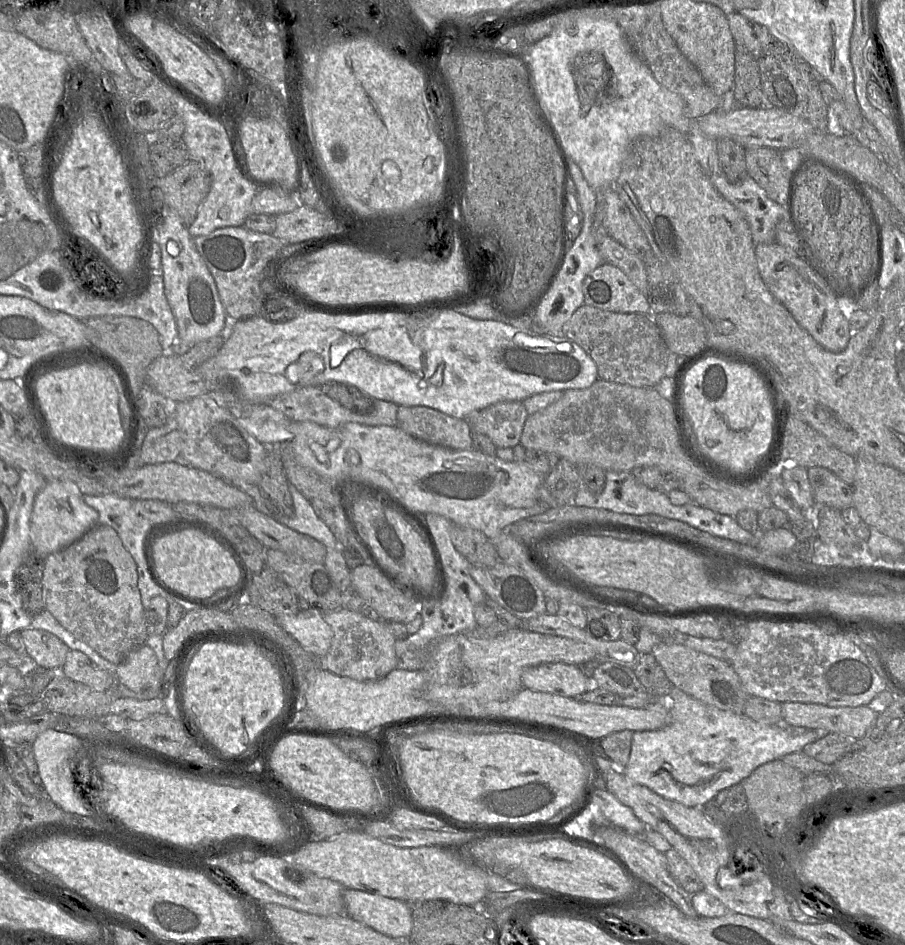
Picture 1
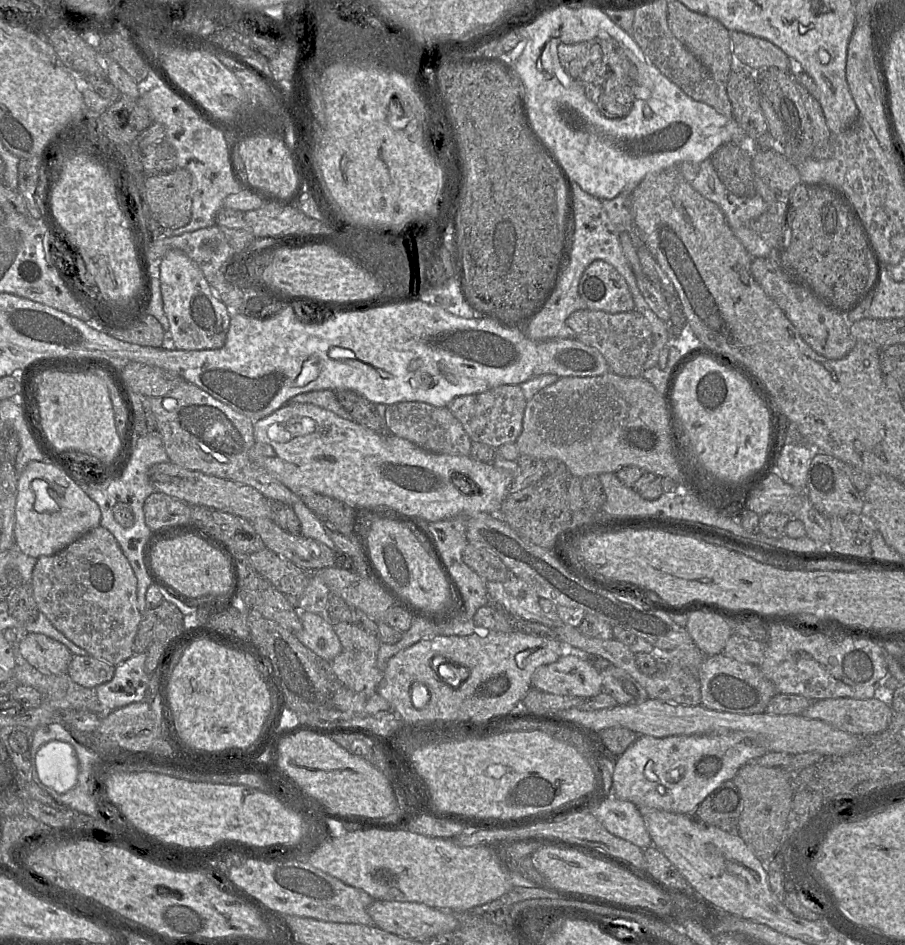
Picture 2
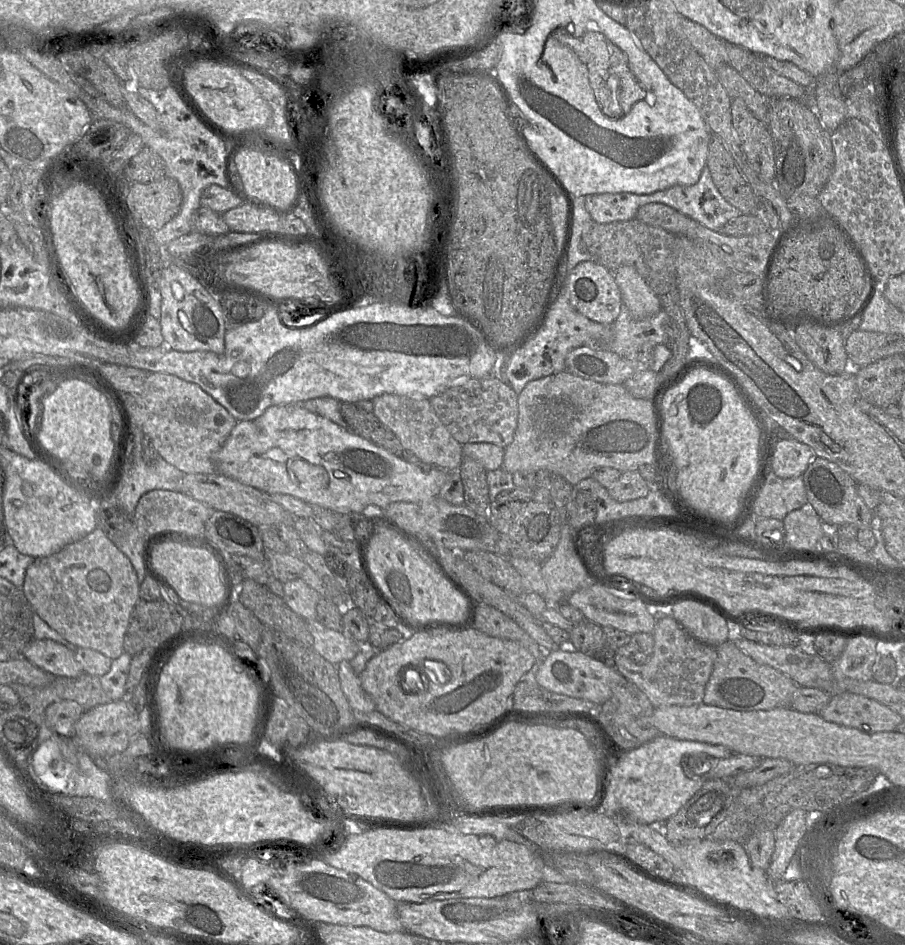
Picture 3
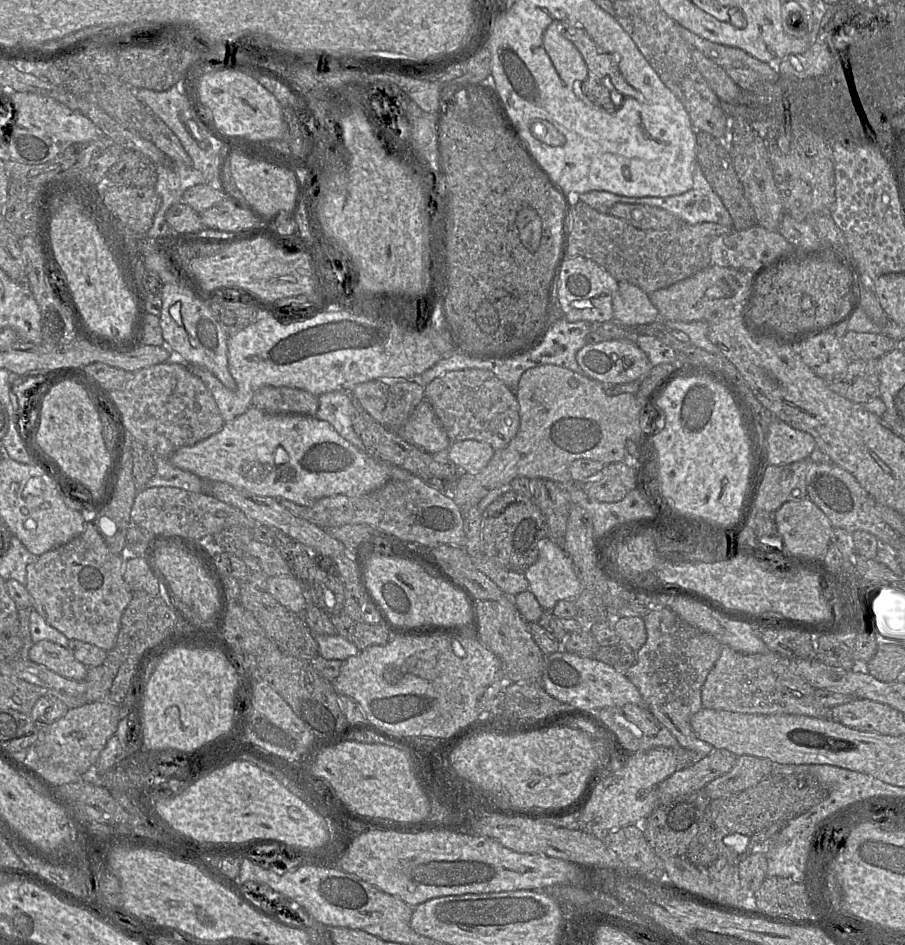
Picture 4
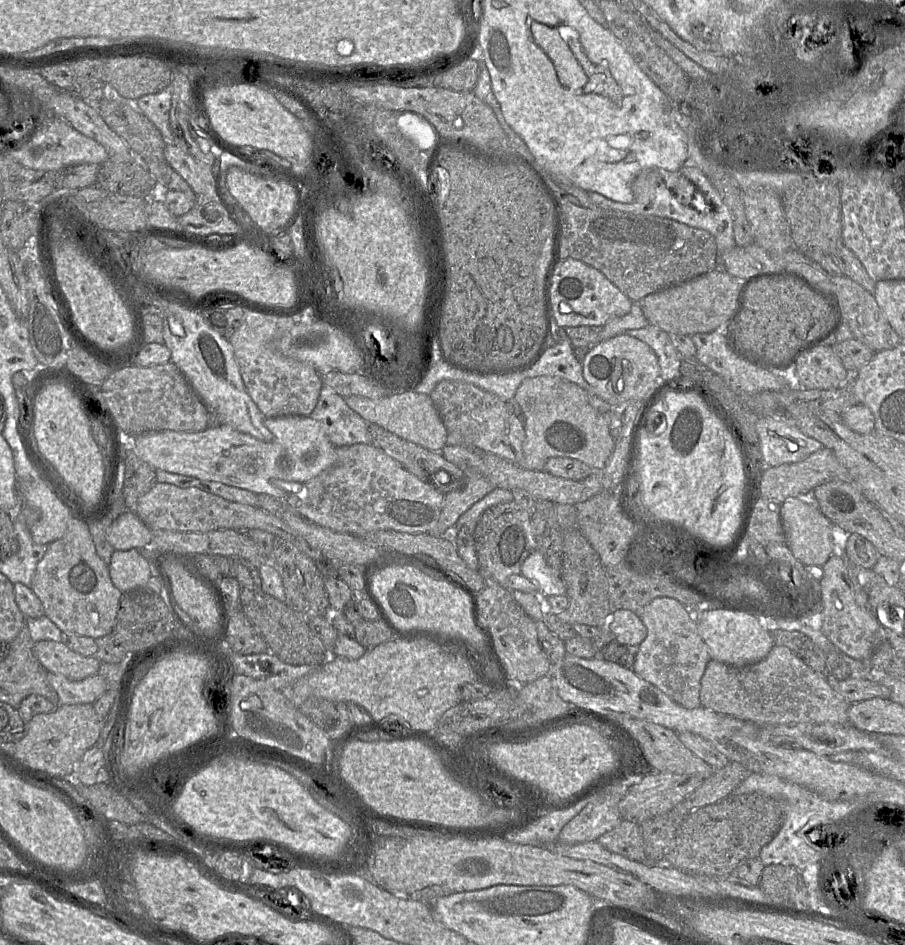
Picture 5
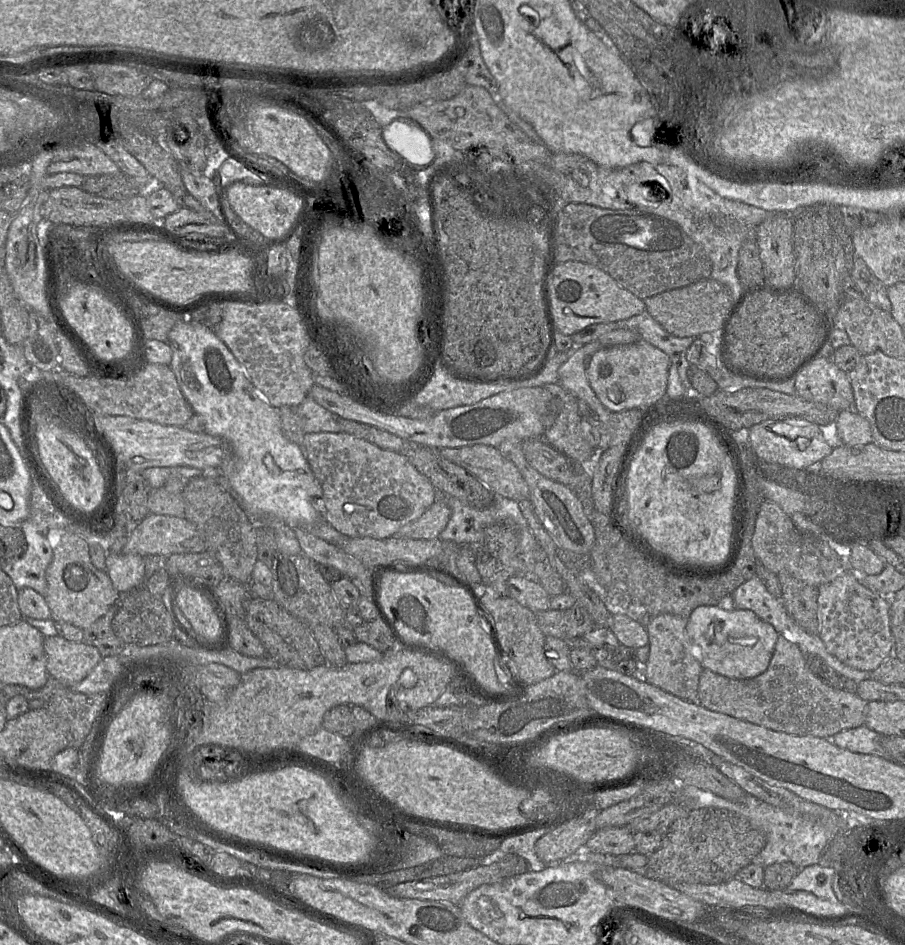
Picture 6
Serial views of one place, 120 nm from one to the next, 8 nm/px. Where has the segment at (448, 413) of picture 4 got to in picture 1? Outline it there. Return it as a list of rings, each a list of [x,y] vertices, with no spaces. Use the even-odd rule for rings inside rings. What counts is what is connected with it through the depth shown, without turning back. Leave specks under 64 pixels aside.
[[[502,401],[475,411],[467,421],[473,432],[488,436],[497,448],[513,448],[520,443],[527,417],[521,401]]]

